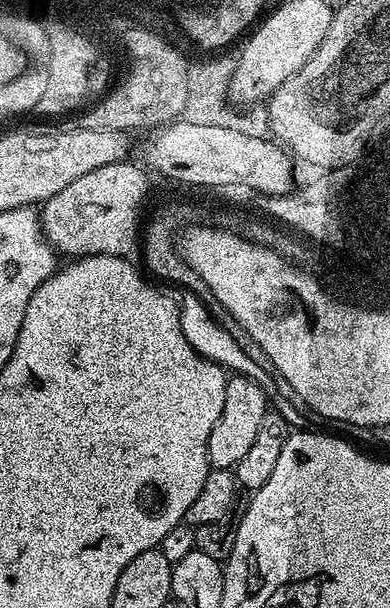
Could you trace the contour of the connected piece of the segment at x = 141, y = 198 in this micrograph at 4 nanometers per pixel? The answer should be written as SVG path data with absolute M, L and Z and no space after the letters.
M125 159L96 167L88 171L88 175L72 179L64 191L41 202L40 228L55 254L67 253L67 258L77 259L92 255L126 257L133 249L135 252L140 241L142 204L146 201L150 181L146 178L147 170L131 161Z

